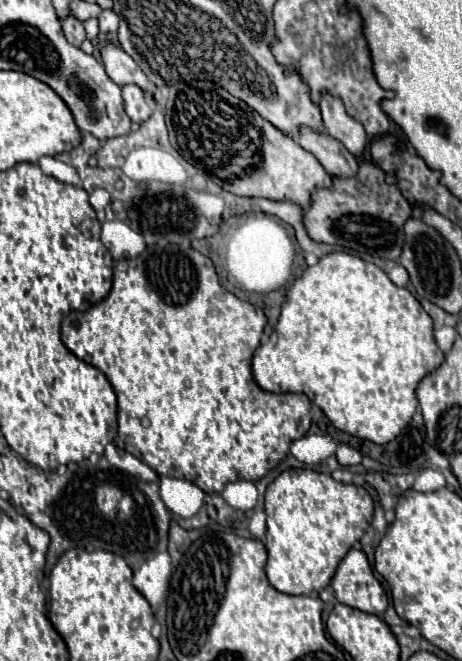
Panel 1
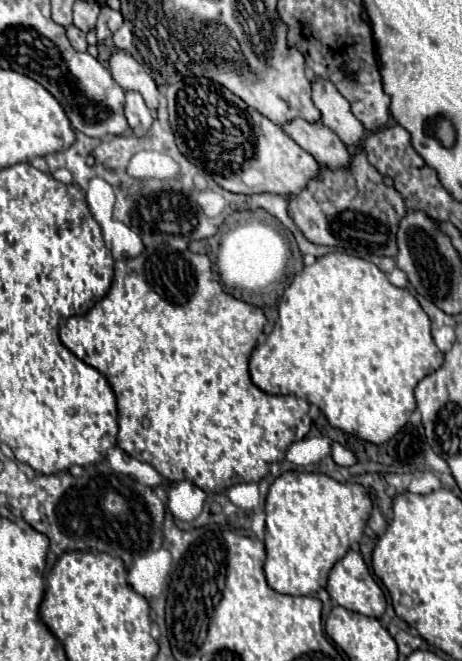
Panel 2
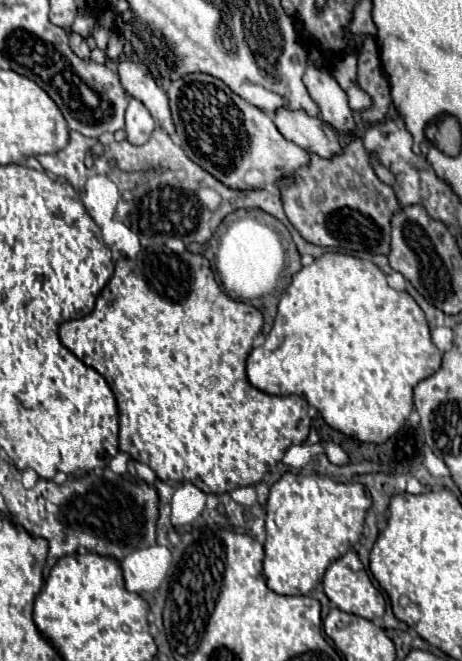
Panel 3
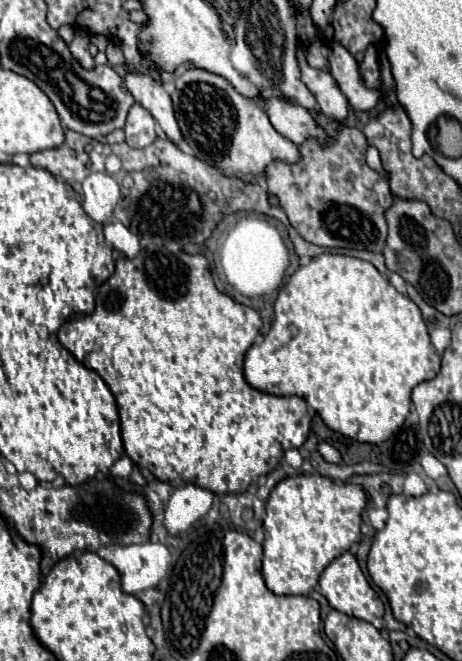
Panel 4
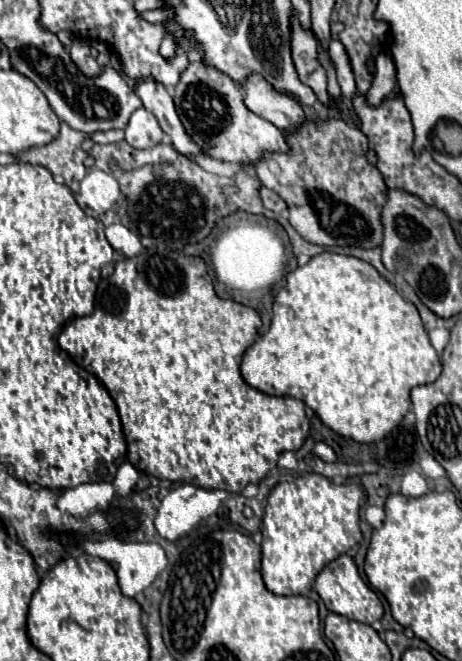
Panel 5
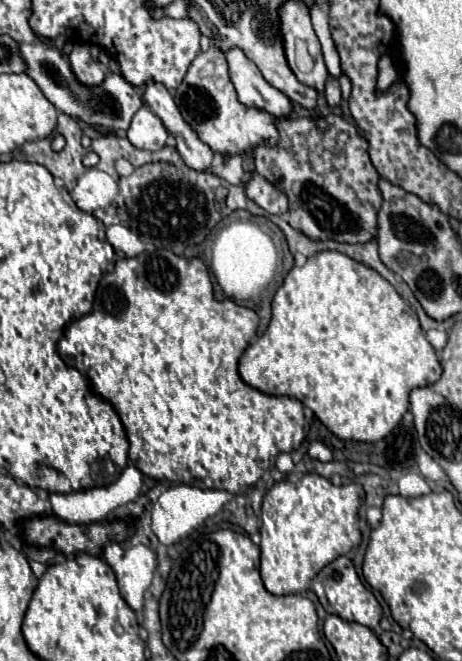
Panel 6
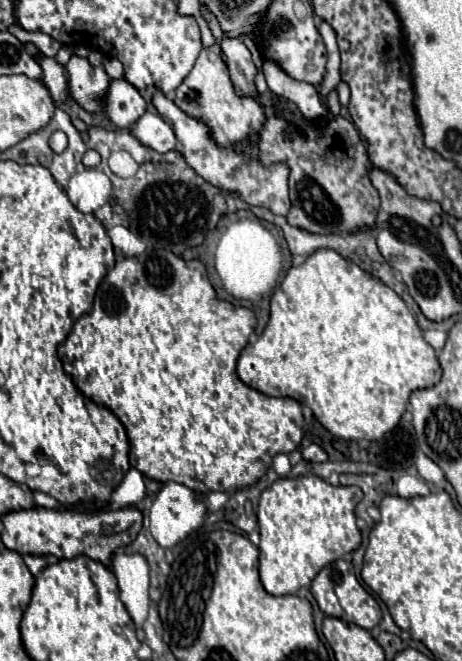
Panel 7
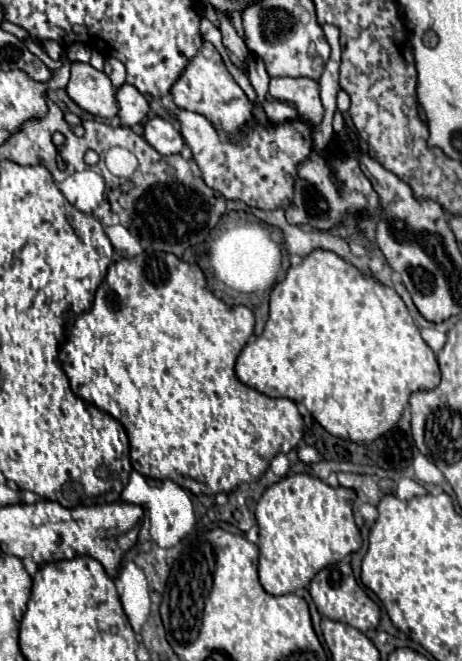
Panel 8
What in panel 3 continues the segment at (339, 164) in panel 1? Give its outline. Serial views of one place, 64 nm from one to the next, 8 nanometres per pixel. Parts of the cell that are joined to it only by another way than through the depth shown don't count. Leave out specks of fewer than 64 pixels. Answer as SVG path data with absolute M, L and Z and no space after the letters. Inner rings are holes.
M278 108L272 120L284 138L292 140L308 152L330 158L342 150L338 136L320 118L312 118L300 110Z

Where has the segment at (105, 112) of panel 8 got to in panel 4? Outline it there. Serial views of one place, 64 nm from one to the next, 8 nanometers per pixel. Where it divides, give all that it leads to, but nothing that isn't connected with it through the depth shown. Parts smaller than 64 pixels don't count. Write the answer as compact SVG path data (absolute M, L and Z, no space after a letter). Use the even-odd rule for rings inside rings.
M76 34L74 40L72 40L72 44L70 44L70 52L72 52L72 56L74 56L84 68L94 68L94 58L92 58L88 46L90 46L90 38Z

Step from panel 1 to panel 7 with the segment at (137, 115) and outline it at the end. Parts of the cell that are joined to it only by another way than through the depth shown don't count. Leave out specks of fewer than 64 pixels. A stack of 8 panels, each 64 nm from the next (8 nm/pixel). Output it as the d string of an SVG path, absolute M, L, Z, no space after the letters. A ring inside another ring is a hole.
M146 112L132 128L132 134L148 148L166 154L176 148L178 140L176 134L172 132L172 126L158 114Z

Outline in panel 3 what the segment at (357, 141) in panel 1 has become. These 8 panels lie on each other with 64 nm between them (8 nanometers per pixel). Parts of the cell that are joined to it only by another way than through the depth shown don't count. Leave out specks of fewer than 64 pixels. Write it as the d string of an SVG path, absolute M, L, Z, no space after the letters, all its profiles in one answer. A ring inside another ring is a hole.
M308 68L304 74L304 84L312 96L312 100L320 108L320 116L324 122L332 124L338 132L350 134L354 130L352 110L348 106L348 96L336 82L336 78L318 68Z

